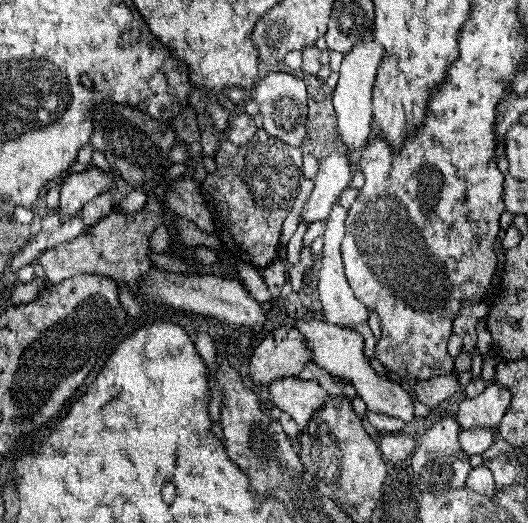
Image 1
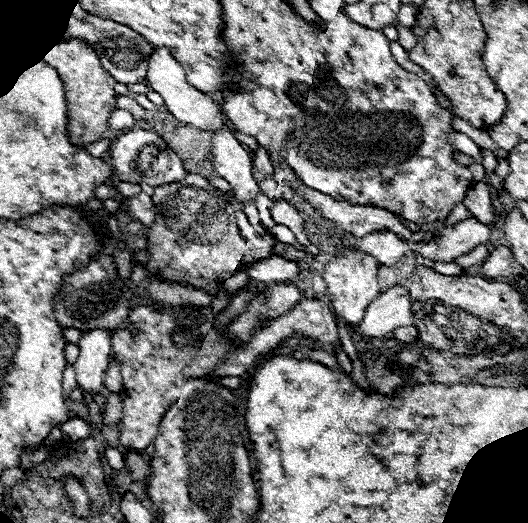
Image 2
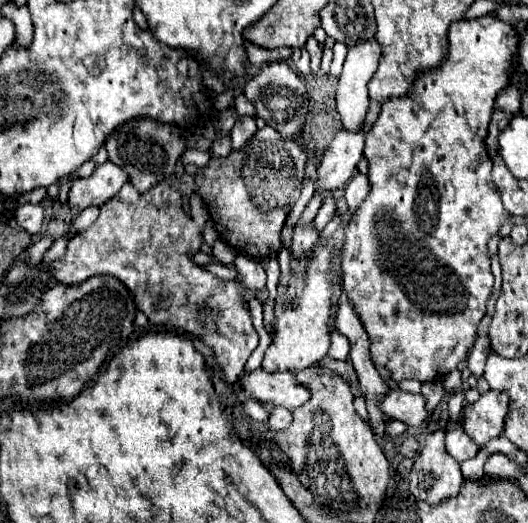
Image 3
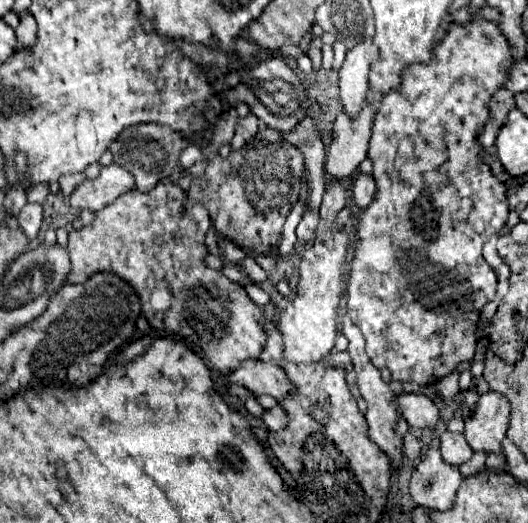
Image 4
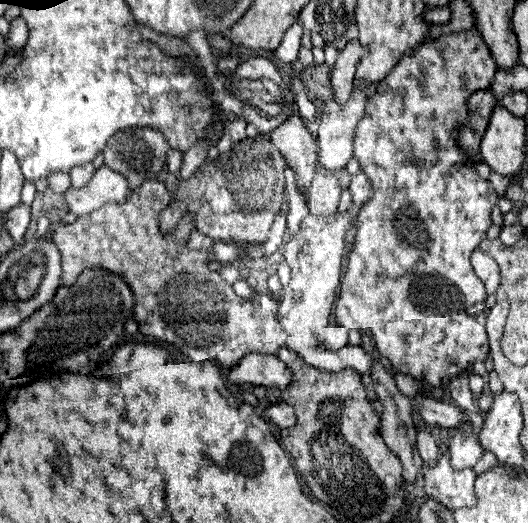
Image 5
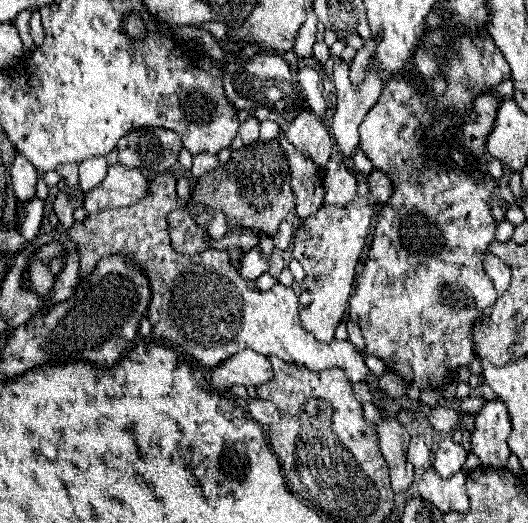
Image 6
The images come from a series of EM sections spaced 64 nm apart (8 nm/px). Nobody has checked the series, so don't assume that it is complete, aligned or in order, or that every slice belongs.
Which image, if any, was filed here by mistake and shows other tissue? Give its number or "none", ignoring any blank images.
none

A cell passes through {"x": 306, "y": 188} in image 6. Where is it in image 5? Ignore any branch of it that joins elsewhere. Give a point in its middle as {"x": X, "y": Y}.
{"x": 298, "y": 211}

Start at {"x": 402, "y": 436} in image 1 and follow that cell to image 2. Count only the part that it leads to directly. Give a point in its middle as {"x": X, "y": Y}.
{"x": 500, "y": 259}

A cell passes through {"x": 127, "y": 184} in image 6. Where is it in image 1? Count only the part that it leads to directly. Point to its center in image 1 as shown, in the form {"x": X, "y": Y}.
{"x": 77, "y": 190}

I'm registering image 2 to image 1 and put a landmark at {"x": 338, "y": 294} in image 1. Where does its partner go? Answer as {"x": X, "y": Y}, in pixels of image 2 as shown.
{"x": 341, "y": 213}

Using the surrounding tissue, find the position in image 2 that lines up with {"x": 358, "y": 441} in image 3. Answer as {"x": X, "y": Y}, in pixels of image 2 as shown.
{"x": 468, "y": 289}

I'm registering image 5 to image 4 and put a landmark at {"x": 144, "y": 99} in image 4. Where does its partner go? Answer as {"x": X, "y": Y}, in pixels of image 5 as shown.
{"x": 132, "y": 100}

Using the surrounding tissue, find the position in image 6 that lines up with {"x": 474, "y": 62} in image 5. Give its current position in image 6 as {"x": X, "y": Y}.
{"x": 486, "y": 61}

